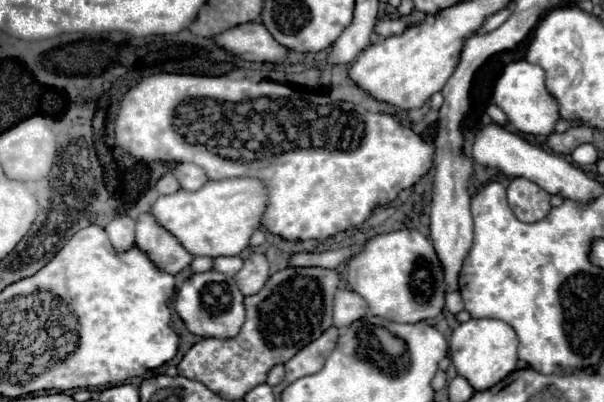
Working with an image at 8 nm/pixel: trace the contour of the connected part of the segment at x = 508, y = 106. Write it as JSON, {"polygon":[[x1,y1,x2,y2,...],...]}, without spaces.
{"polygon":[[512,61,502,69,494,85,492,101,506,113,510,125,526,135,550,135,560,119,556,99,546,91,544,71,528,61]]}

